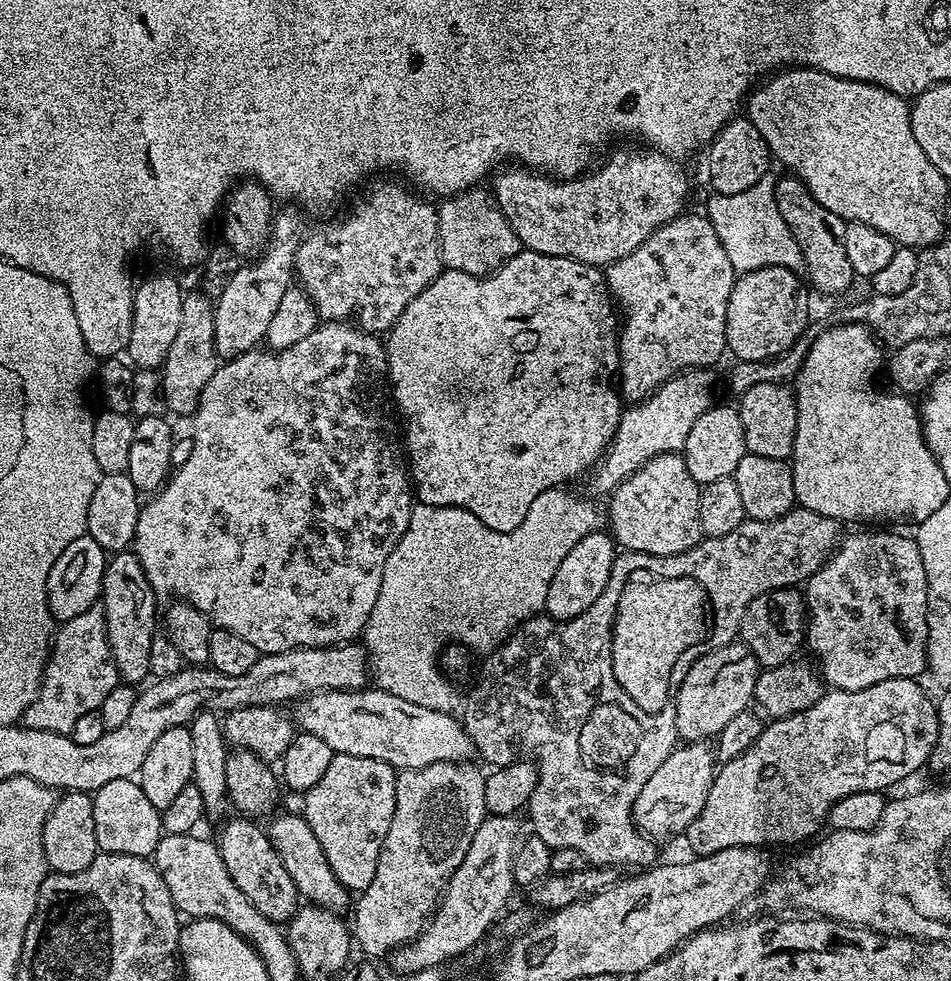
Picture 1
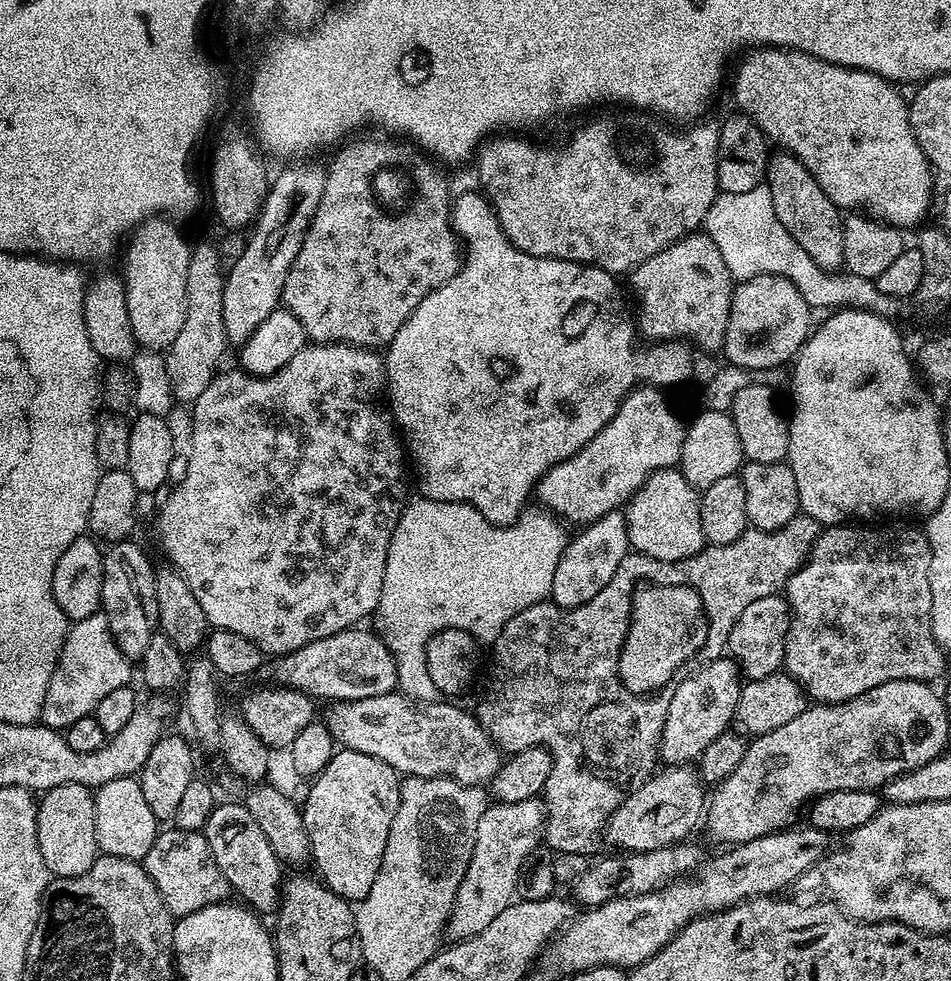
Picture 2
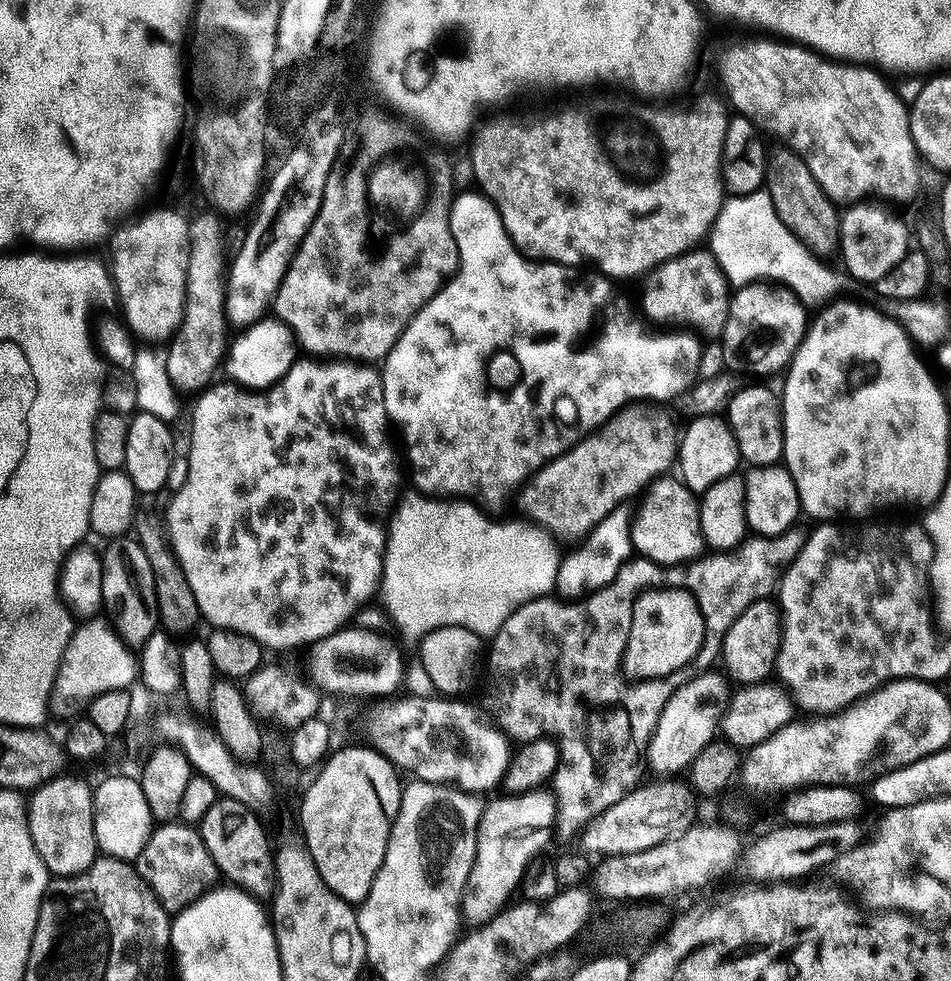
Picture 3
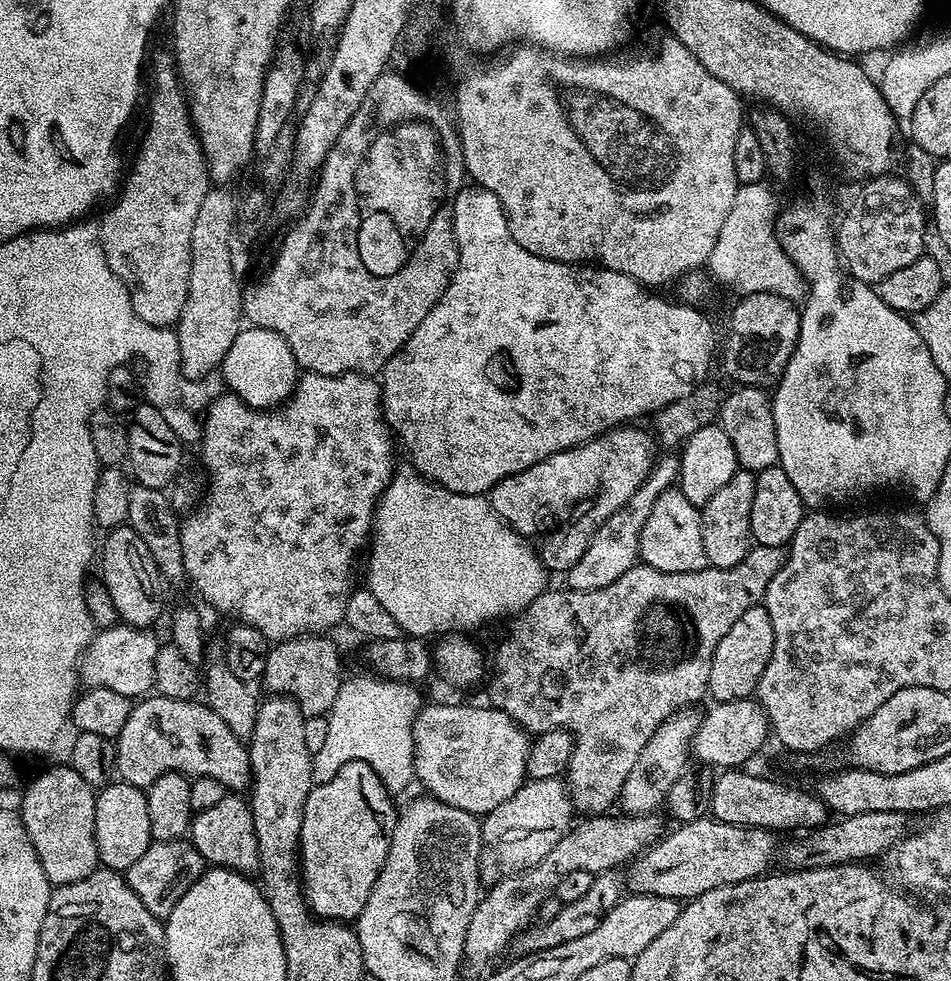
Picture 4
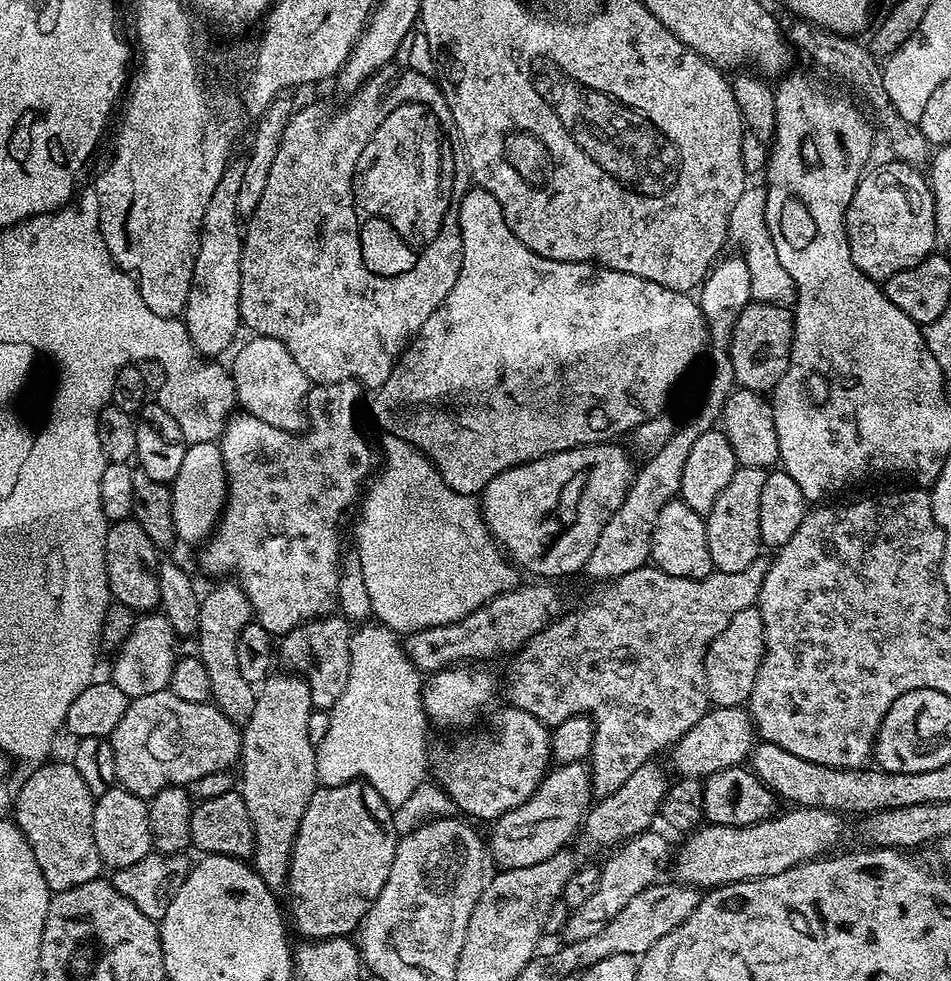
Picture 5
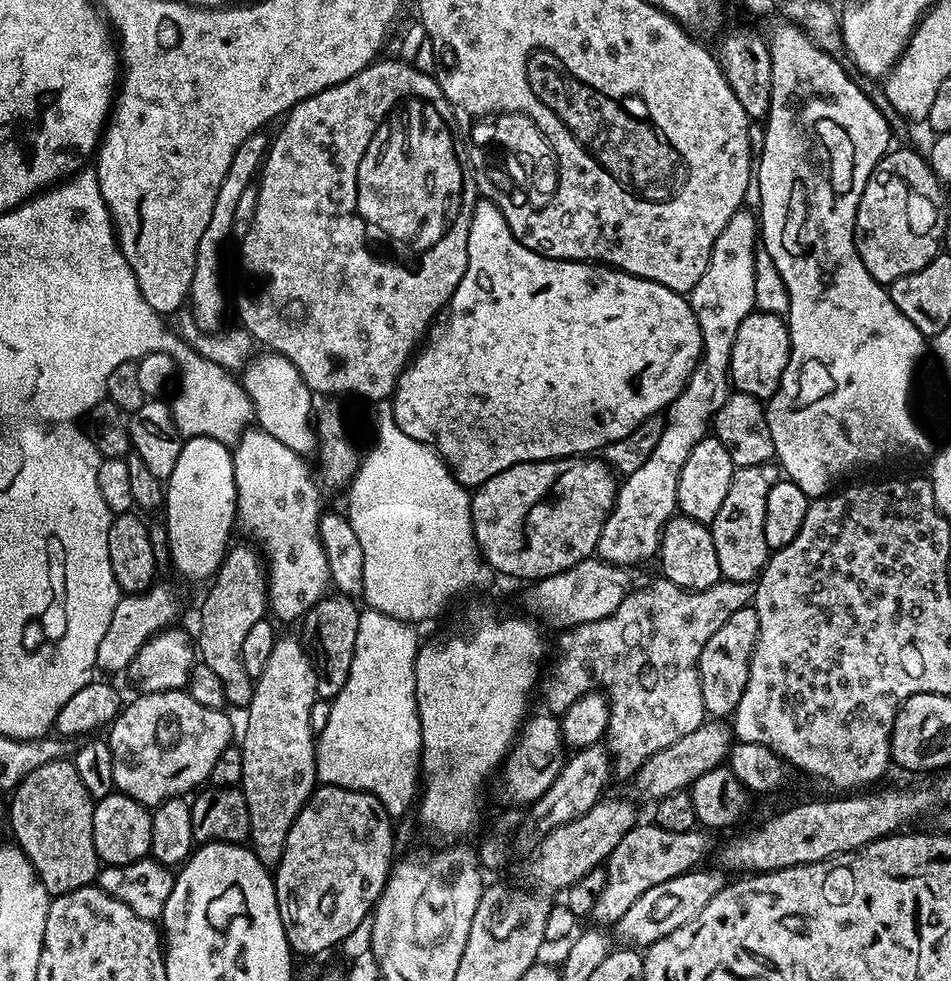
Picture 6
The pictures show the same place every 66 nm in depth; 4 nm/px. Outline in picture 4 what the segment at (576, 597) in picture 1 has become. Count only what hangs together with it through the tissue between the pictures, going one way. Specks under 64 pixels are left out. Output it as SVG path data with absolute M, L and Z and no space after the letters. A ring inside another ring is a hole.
M664 454L652 465L652 472L634 490L634 494L609 520L600 527L596 537L586 546L586 554L578 558L578 562L566 574L567 587L573 592L586 590L602 590L602 586L610 586L610 582L618 582L626 570L630 570L640 560L640 535L642 526L646 526L646 518L650 518L650 509L658 502L658 494L677 483L680 474L680 457L676 454Z

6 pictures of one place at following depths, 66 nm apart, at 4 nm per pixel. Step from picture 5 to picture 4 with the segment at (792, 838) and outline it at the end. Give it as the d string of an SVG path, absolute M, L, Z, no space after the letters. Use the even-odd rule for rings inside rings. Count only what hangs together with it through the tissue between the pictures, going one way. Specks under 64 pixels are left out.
M705 818L680 824L677 829L677 832L672 832L669 836L668 833L661 835L651 848L627 865L626 888L629 893L654 894L687 902L694 899L695 896L706 894L706 890L756 879L757 876L763 875L769 869L767 867L773 862L775 856L777 859L780 848L780 842L777 842L775 838L777 835L767 828L740 827L737 824Z

